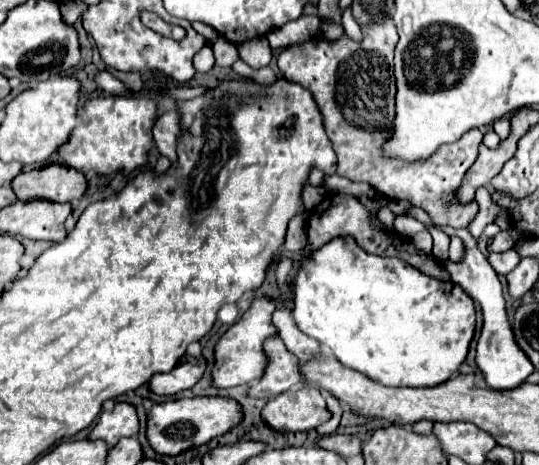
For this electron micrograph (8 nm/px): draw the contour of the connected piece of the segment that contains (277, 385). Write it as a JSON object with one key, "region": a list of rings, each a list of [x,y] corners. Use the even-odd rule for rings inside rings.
{"region":[[[271,336],[263,344],[263,352],[267,356],[267,366],[263,376],[249,386],[247,396],[251,398],[265,398],[271,400],[277,394],[293,388],[295,384],[303,384],[299,360],[293,356],[279,336]]]}

